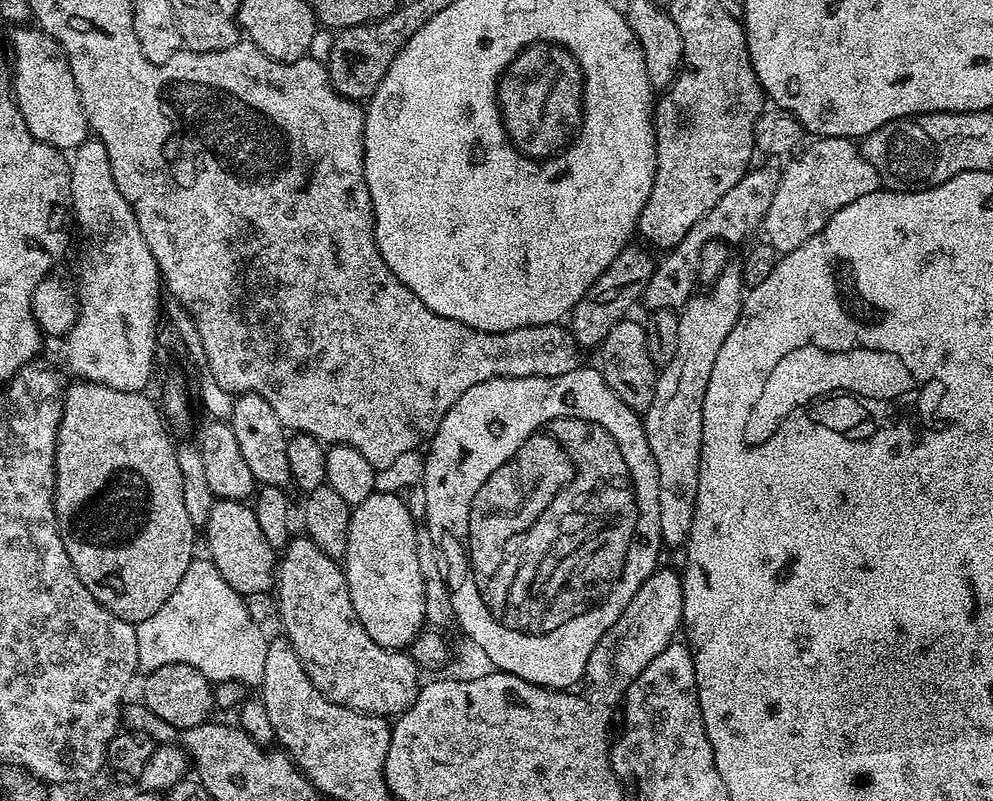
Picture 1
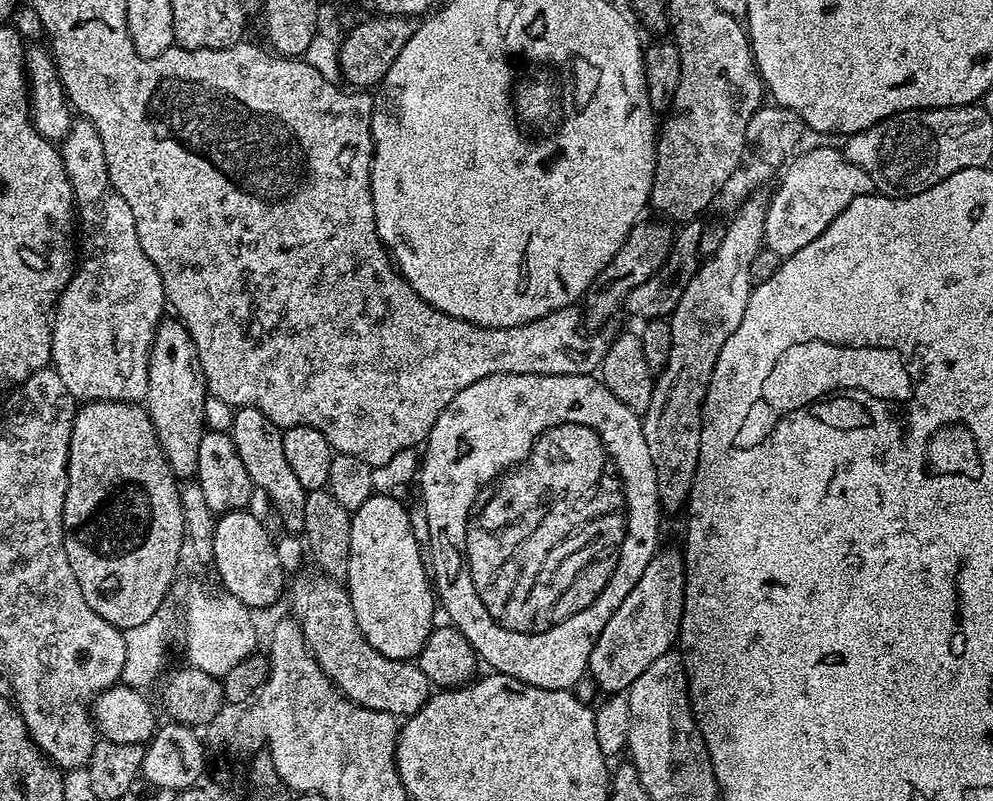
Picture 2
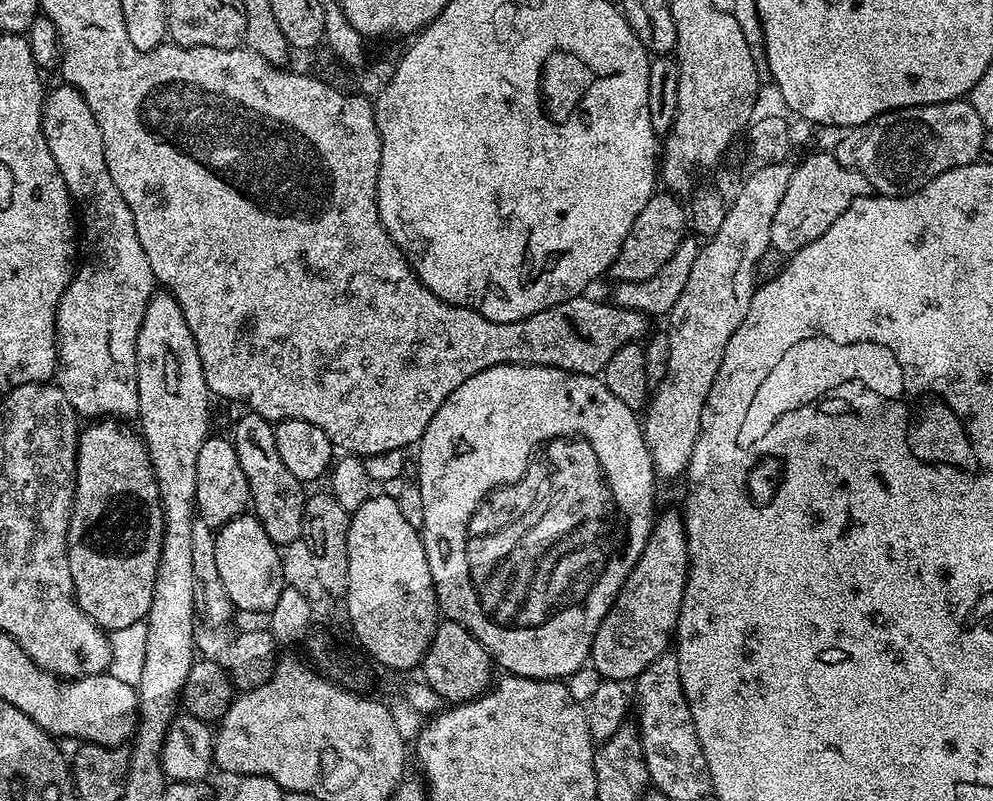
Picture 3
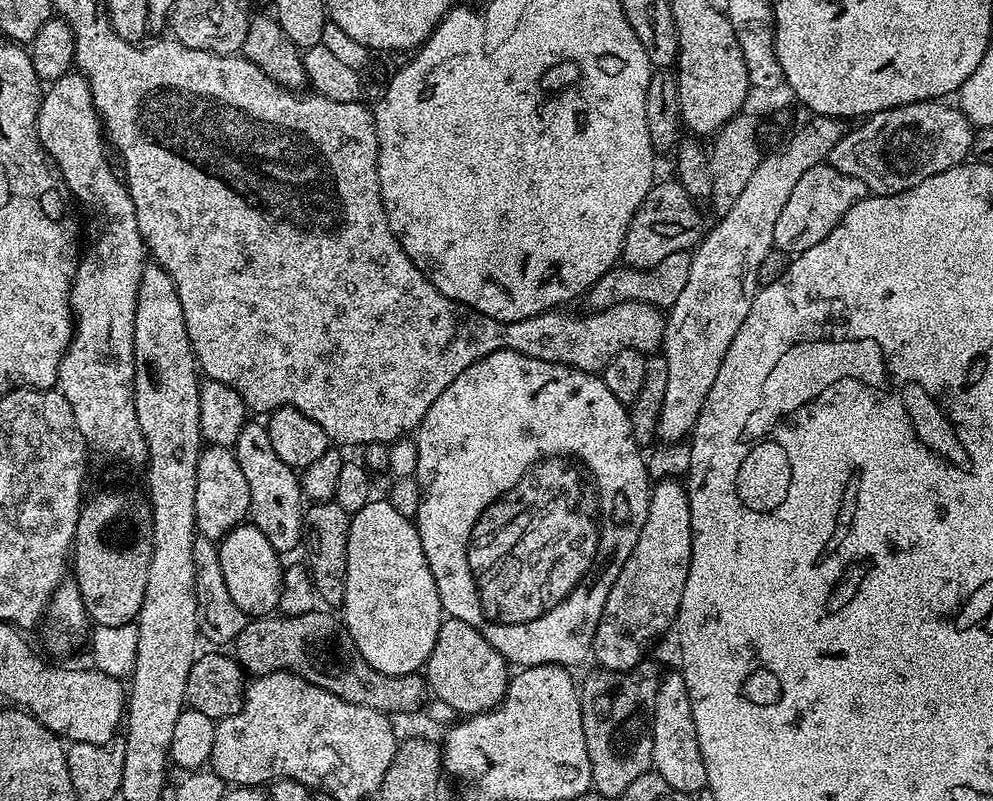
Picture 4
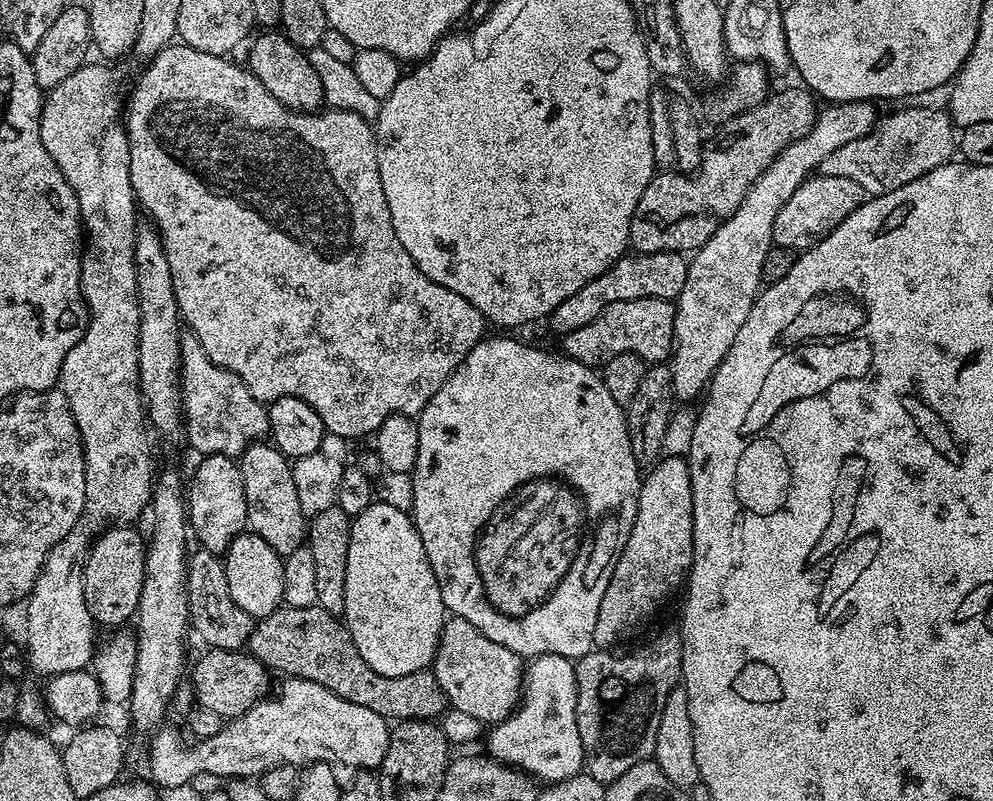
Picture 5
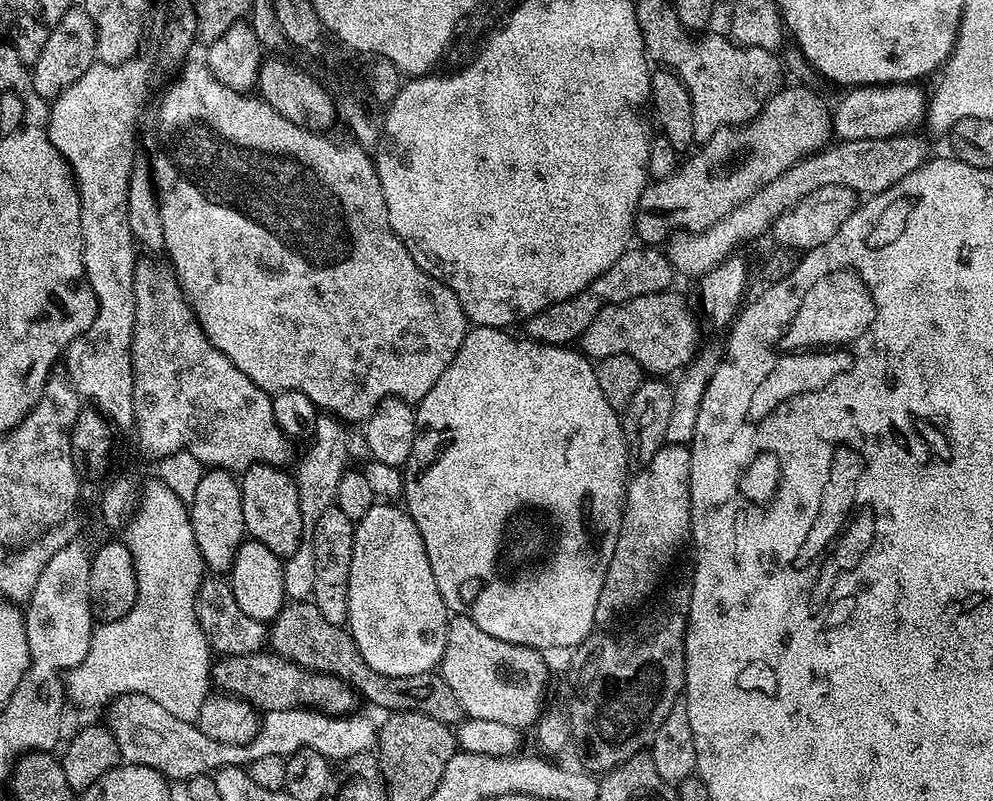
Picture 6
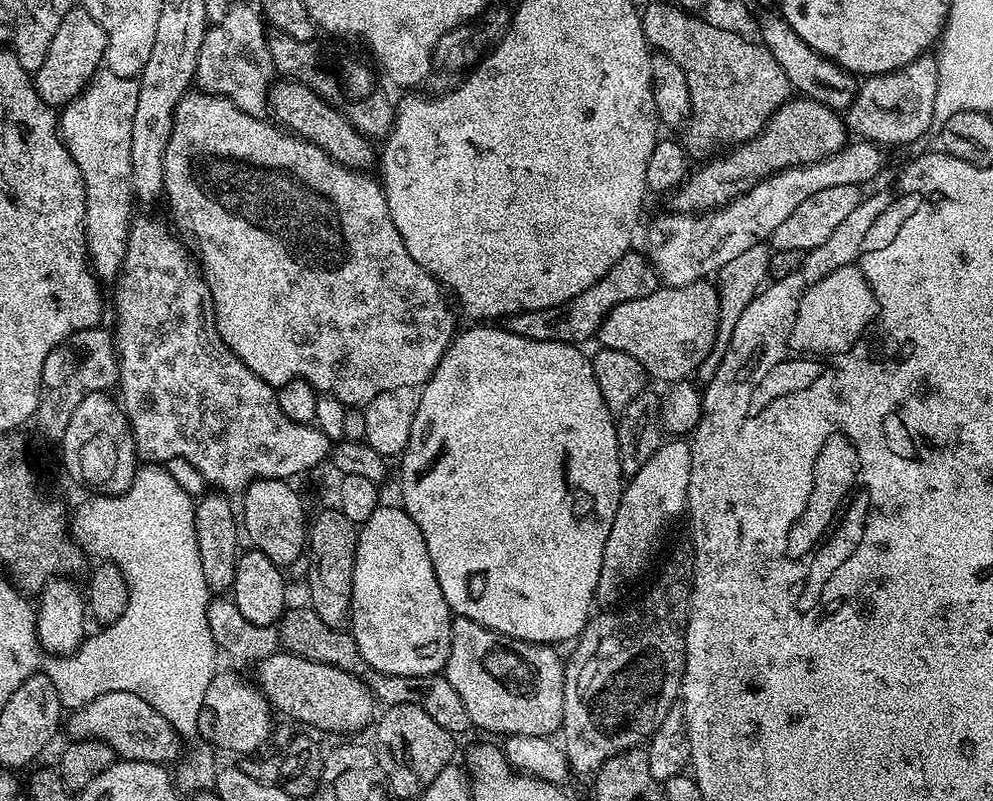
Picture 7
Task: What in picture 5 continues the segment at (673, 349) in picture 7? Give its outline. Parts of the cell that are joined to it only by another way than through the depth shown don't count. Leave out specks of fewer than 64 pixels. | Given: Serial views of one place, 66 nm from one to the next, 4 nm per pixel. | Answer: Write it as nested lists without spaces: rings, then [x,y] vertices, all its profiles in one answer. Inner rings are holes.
[[[638,298],[626,302],[614,302],[589,322],[562,338],[563,355],[572,360],[582,362],[586,367],[596,370],[610,358],[618,354],[638,354],[649,365],[664,364],[672,355],[674,347],[672,335],[674,334],[674,318],[676,305],[671,300],[662,298]]]

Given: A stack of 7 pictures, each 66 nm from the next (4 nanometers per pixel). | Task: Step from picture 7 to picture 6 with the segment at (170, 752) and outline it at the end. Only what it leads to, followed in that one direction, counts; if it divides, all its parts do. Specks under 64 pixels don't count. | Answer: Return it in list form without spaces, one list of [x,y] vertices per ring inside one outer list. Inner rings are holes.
[[[131,692],[125,696],[118,696],[111,701],[112,722],[110,729],[118,742],[121,761],[129,764],[141,764],[158,770],[169,782],[187,782],[194,776],[215,774],[222,767],[247,766],[250,761],[258,758],[270,758],[271,756],[283,756],[285,758],[294,755],[303,748],[318,750],[318,754],[328,757],[329,761],[347,762],[357,756],[371,753],[378,744],[378,724],[368,716],[356,716],[349,714],[344,716],[331,716],[325,712],[313,710],[311,707],[293,707],[284,710],[274,710],[263,713],[260,721],[260,729],[254,734],[249,744],[231,744],[230,742],[217,742],[210,738],[195,723],[174,718],[170,710],[158,706],[154,698],[146,698],[137,692]]]

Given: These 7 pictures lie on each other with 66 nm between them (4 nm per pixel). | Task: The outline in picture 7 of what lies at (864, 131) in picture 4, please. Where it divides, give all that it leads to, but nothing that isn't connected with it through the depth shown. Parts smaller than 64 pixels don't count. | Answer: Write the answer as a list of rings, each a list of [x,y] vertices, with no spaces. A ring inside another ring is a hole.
[[[857,139],[855,142],[848,142],[837,153],[830,154],[821,161],[775,172],[774,175],[758,182],[749,192],[743,192],[741,196],[734,197],[721,207],[699,214],[672,212],[667,214],[668,216],[658,217],[648,232],[646,255],[652,261],[652,268],[659,276],[661,285],[665,288],[681,288],[705,278],[715,277],[720,268],[728,262],[733,262],[738,254],[745,253],[750,246],[765,243],[774,234],[774,230],[778,230],[778,226],[782,226],[782,222],[786,222],[786,218],[790,218],[790,214],[794,214],[794,210],[798,210],[798,206],[802,206],[802,202],[810,198],[810,194],[818,194],[818,190],[830,190],[830,186],[867,186],[883,170],[884,152],[885,149],[881,145],[873,144],[870,140]]]

